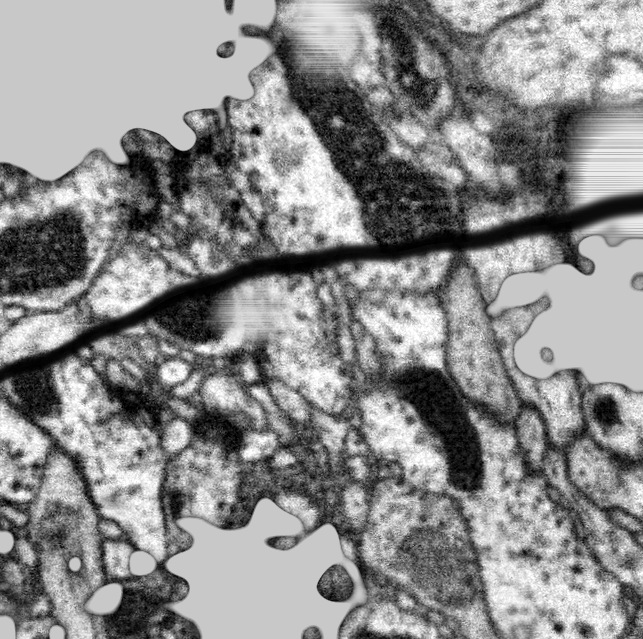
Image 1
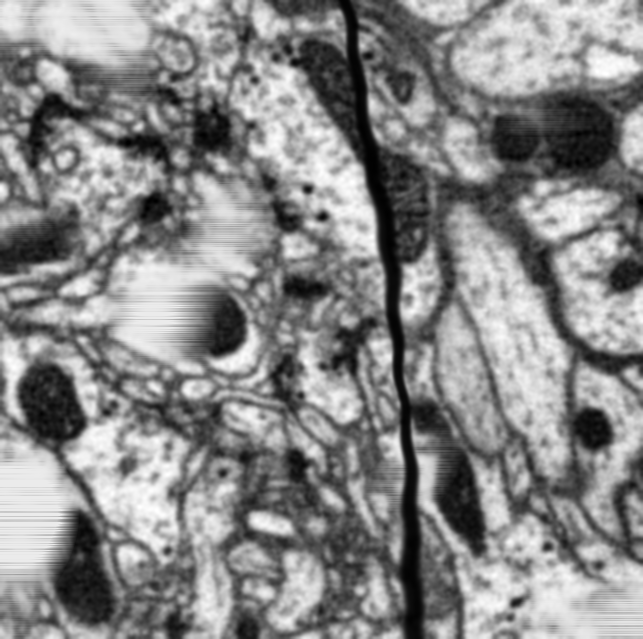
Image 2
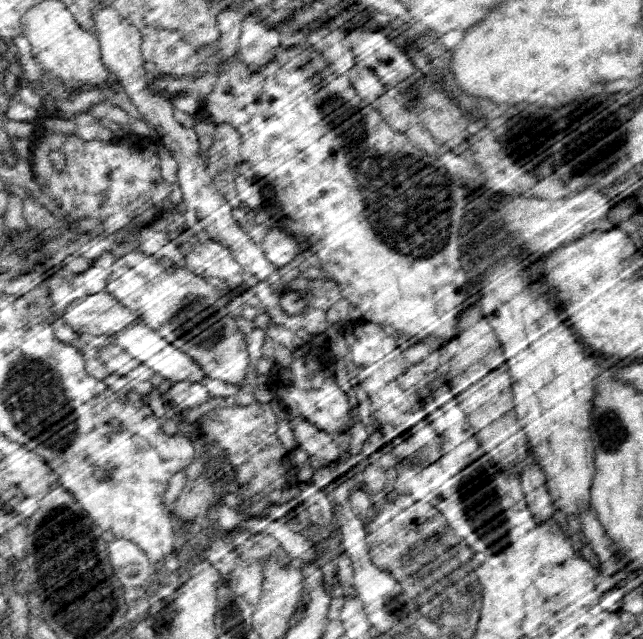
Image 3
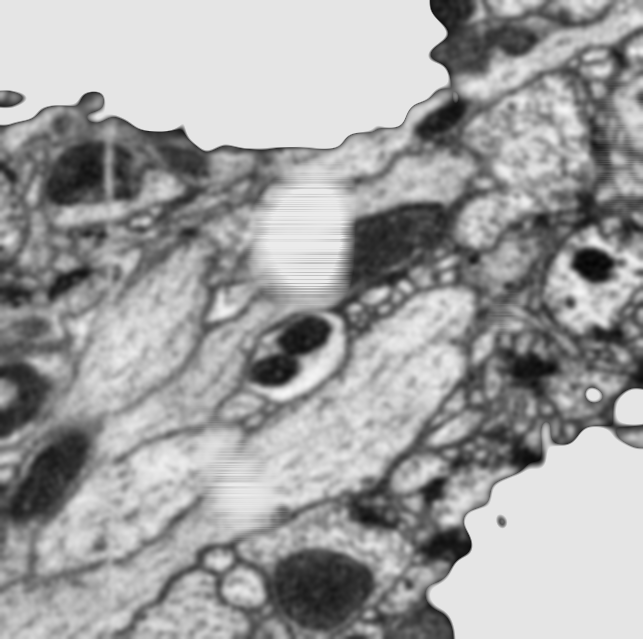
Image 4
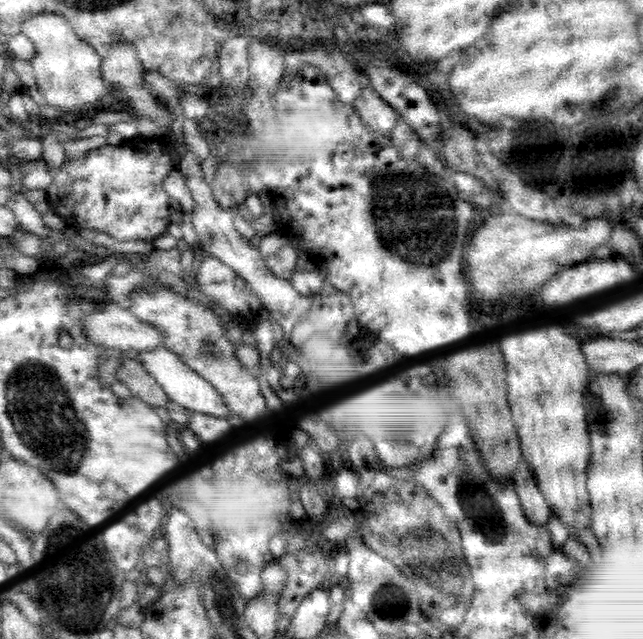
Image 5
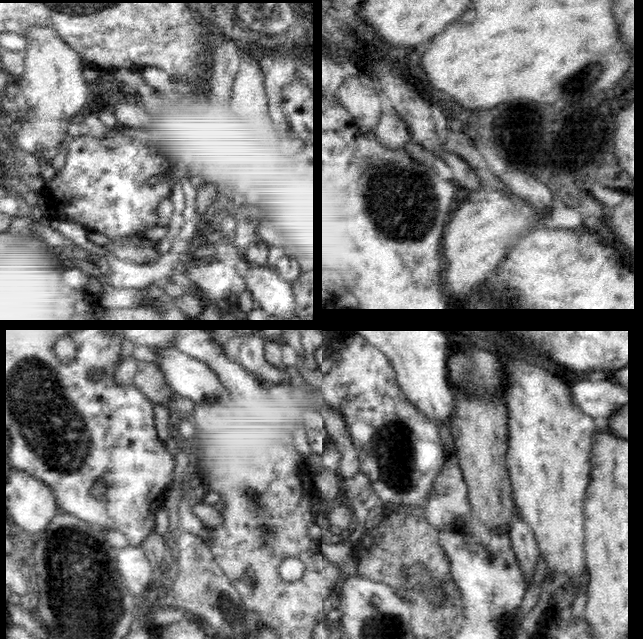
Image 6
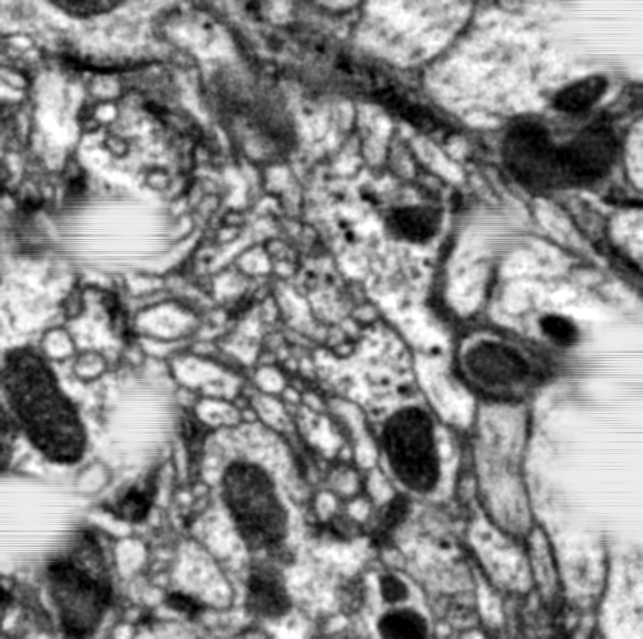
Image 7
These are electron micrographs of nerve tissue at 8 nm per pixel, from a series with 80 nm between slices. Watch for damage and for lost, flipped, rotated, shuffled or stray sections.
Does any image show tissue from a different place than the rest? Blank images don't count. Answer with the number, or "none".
4

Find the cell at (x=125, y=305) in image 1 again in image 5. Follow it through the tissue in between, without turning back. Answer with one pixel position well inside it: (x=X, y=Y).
(x=190, y=332)

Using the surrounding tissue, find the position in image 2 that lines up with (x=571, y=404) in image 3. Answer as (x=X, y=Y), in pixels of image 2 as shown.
(x=554, y=406)

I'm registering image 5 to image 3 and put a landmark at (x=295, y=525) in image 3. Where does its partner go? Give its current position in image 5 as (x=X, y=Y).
(x=286, y=506)

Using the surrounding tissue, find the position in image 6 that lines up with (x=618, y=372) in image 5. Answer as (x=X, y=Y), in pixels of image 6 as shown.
(x=614, y=408)

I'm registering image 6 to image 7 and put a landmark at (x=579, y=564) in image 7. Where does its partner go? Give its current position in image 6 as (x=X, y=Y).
(x=563, y=575)

